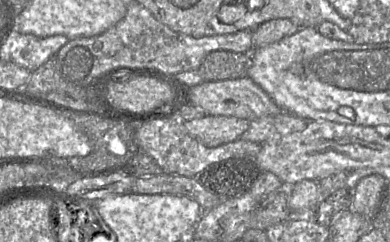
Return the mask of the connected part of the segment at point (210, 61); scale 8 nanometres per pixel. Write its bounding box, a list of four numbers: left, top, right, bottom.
[197,51,250,81]

